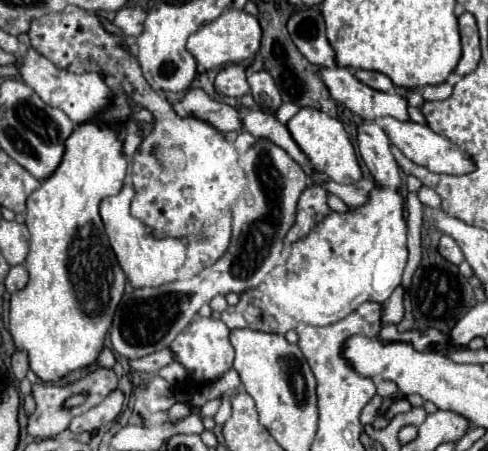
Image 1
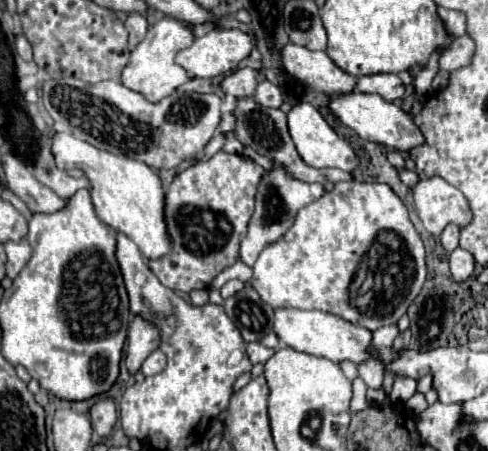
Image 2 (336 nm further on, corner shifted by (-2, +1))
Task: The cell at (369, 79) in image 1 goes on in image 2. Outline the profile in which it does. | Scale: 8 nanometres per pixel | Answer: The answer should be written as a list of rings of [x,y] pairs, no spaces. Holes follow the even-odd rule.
[[[376,73],[364,75],[356,79],[356,91],[360,93],[376,93],[386,101],[398,101],[404,97],[404,85],[394,73]]]

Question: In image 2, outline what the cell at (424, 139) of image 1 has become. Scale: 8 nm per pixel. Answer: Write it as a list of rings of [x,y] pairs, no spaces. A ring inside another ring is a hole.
[[[350,91],[350,93],[344,93],[344,95],[334,95],[334,97],[330,97],[328,109],[332,111],[332,115],[340,123],[354,129],[362,139],[386,145],[388,149],[410,151],[412,147],[424,143],[424,137],[418,131],[418,127],[414,125],[412,115],[406,115],[396,103],[390,103],[390,101],[382,99],[380,95],[358,93],[358,91]]]

